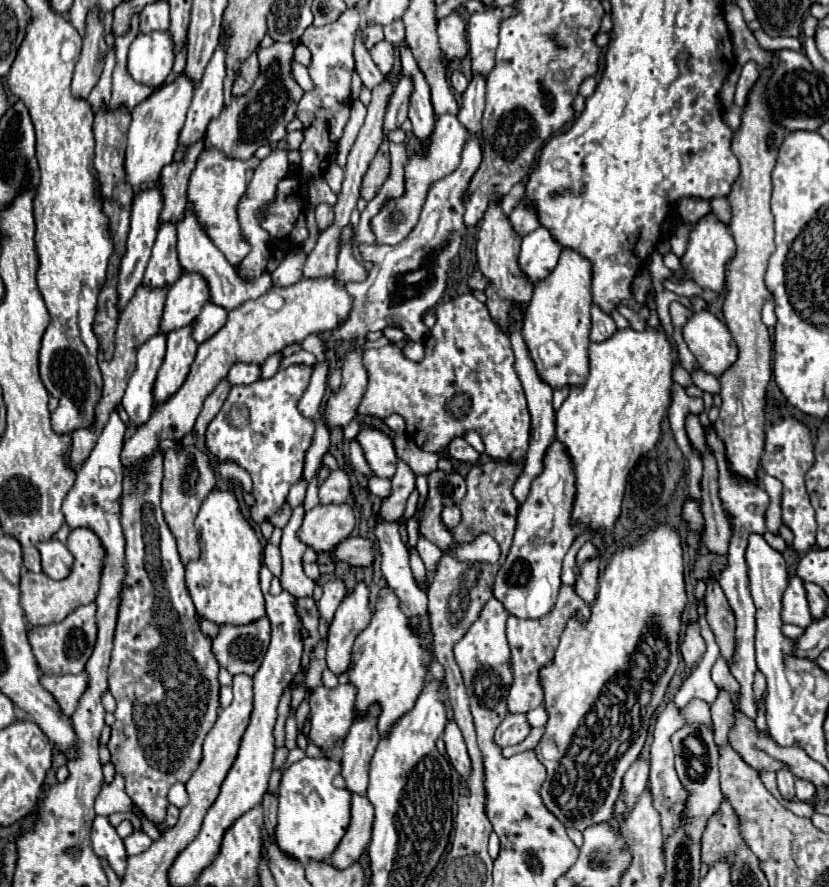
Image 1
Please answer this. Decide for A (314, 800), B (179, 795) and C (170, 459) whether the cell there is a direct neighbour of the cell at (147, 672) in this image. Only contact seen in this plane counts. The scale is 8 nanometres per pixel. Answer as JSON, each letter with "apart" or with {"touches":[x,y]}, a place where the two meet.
{"A":"apart","B":{"touches":[169,789]},"C":{"touches":[163,515]}}

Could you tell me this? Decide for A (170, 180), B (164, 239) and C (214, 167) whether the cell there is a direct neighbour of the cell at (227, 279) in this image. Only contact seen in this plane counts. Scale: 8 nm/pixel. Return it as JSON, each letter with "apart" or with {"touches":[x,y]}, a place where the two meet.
{"A":{"touches":[184,214]},"B":{"touches":[176,250]},"C":{"touches":[209,237]}}

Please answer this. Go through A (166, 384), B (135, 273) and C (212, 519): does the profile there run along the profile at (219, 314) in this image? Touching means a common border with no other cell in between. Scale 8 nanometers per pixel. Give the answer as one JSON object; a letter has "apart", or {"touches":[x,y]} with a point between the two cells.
{"A":{"touches":[191,336]},"B":"apart","C":"apart"}

